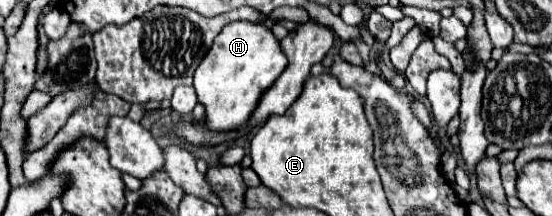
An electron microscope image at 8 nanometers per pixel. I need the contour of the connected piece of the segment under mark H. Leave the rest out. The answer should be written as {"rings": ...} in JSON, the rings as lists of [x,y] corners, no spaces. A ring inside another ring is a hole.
{"rings":[[[228,23],[214,39],[214,45],[194,73],[194,89],[198,93],[198,101],[206,107],[208,127],[212,131],[240,129],[258,105],[260,95],[278,79],[286,65],[288,59],[282,53],[280,41],[264,23]]]}

